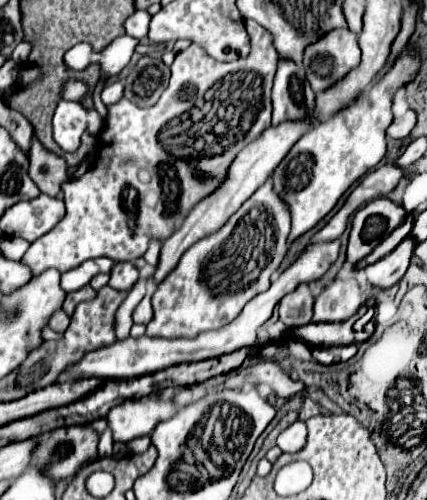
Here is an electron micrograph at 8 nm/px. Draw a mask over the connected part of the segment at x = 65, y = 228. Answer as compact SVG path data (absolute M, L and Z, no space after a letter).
M247 20L245 26L251 34L251 52L245 60L217 62L201 46L191 44L175 56L169 86L155 106L139 108L125 96L121 102L107 106L107 118L97 140L97 160L79 180L63 184L67 208L63 220L49 234L31 242L23 256L33 276L47 268L63 268L67 272L99 256L115 262L137 260L145 254L149 238L169 238L175 226L181 226L187 218L189 210L225 180L227 168L237 152L271 126L271 86L279 54L273 46L273 36L263 26L253 20Z

